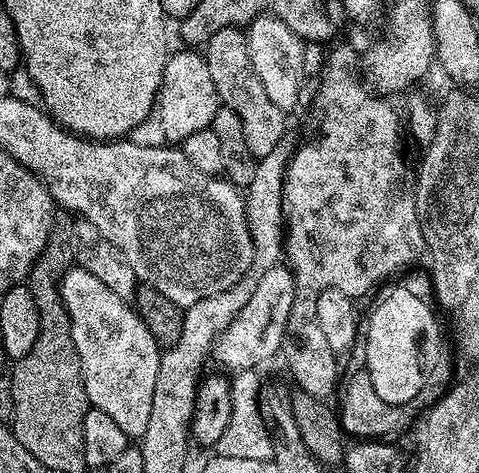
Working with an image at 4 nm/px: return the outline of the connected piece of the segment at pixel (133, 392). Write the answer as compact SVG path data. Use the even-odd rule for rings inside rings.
M71 268L61 278L61 299L71 320L71 340L81 361L81 375L90 407L99 412L107 412L130 440L140 440L147 432L147 420L151 416L151 396L155 396L155 376L159 373L159 360L163 353L155 336L143 324L136 309L126 299L115 296L103 280L91 276L91 272Z

